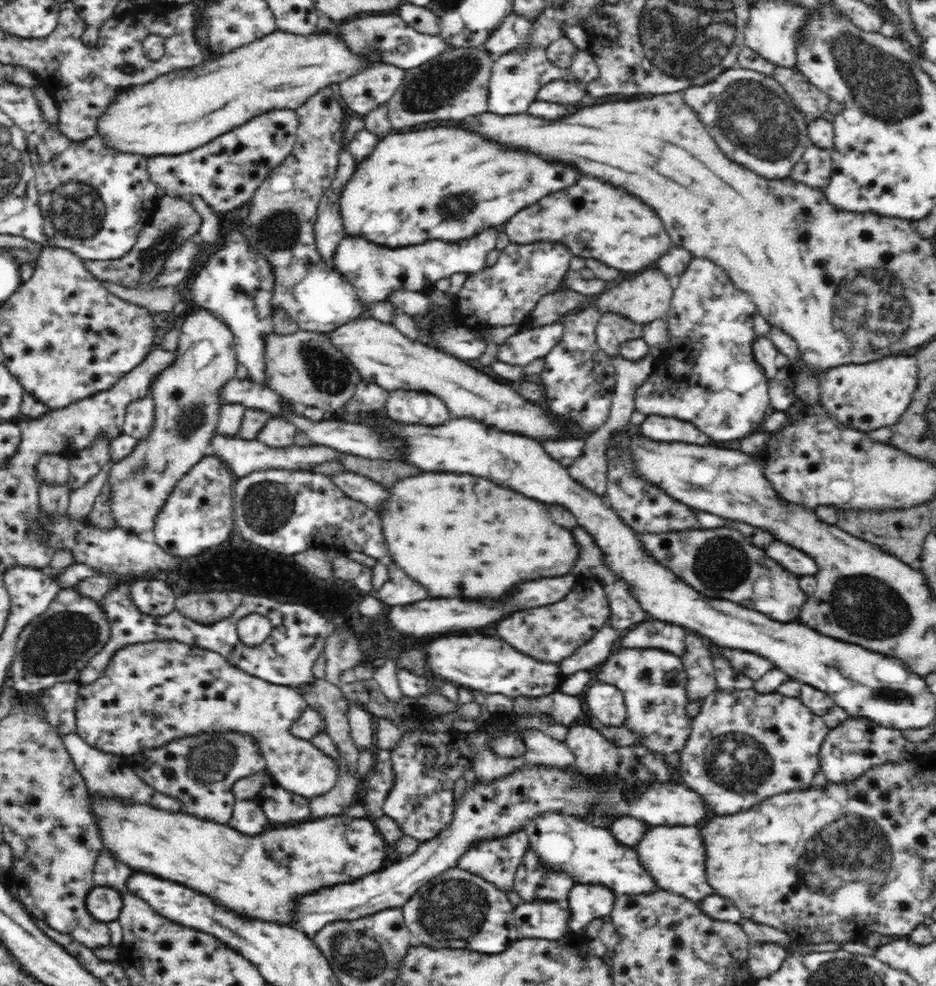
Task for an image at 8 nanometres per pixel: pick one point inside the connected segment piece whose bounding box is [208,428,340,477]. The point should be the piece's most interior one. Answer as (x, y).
(240, 456)

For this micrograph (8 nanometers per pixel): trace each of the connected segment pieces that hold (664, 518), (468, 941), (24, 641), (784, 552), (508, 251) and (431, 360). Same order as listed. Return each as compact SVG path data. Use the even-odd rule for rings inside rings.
M614 431L606 440L606 494L604 495L613 510L638 534L667 534L670 532L692 531L697 528L699 514L696 509L674 500L662 487L648 481L638 472L636 455L632 449L635 432Z
M459 867L445 871L438 879L421 886L402 906L403 917L412 933L412 943L426 943L436 948L469 948L484 954L504 952L521 936L517 929L514 912L506 891Z
M62 587L45 613L30 621L20 634L9 676L18 698L56 683L74 683L89 660L110 641L112 621L104 604L82 595L80 587Z
M768 542L764 546L764 552L766 552L768 558L776 560L788 572L794 572L794 575L798 574L799 577L806 575L814 576L818 572L818 568L814 566L814 562L804 552L798 552L796 548L786 546L782 542Z
M510 241L493 266L468 275L466 282L452 300L456 326L480 330L491 326L528 326L534 308L544 296L564 289L565 276L573 254L558 242L536 241L520 244Z
M372 315L355 317L346 324L338 325L335 329L324 331L323 337L330 344L334 345L340 352L343 352L348 360L357 368L361 378L366 382L376 383L387 391L392 389L425 389L442 397L448 405L451 416L474 417L476 420L483 420L486 424L508 432L522 432L528 436L544 442L544 440L562 439L562 426L544 407L522 398L514 386L498 382L482 371L478 371L469 365L466 360L458 359L435 347L428 347L423 343L409 339L402 334L392 323L385 323L374 318Z

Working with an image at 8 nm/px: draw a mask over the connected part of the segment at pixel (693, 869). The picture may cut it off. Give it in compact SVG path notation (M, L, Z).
M647 825L633 849L641 867L658 888L693 901L699 901L703 896L714 893L704 878L702 840L696 826Z

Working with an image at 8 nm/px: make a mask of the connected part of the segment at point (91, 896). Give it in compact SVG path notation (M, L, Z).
M95 886L85 896L86 910L100 922L117 920L122 906L121 892L110 887Z

